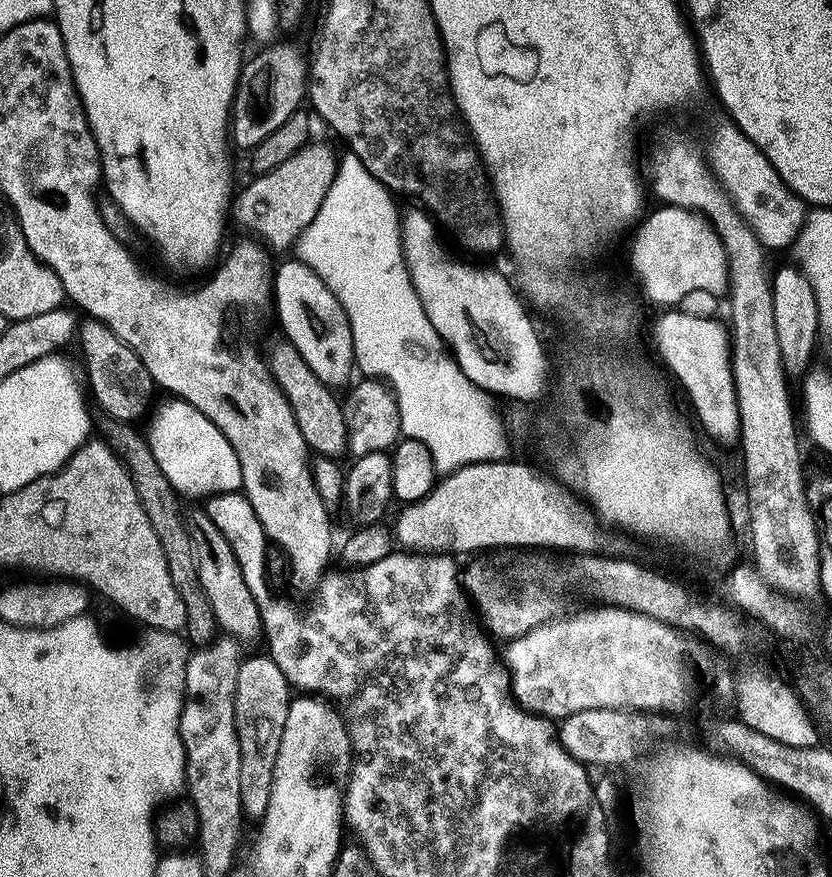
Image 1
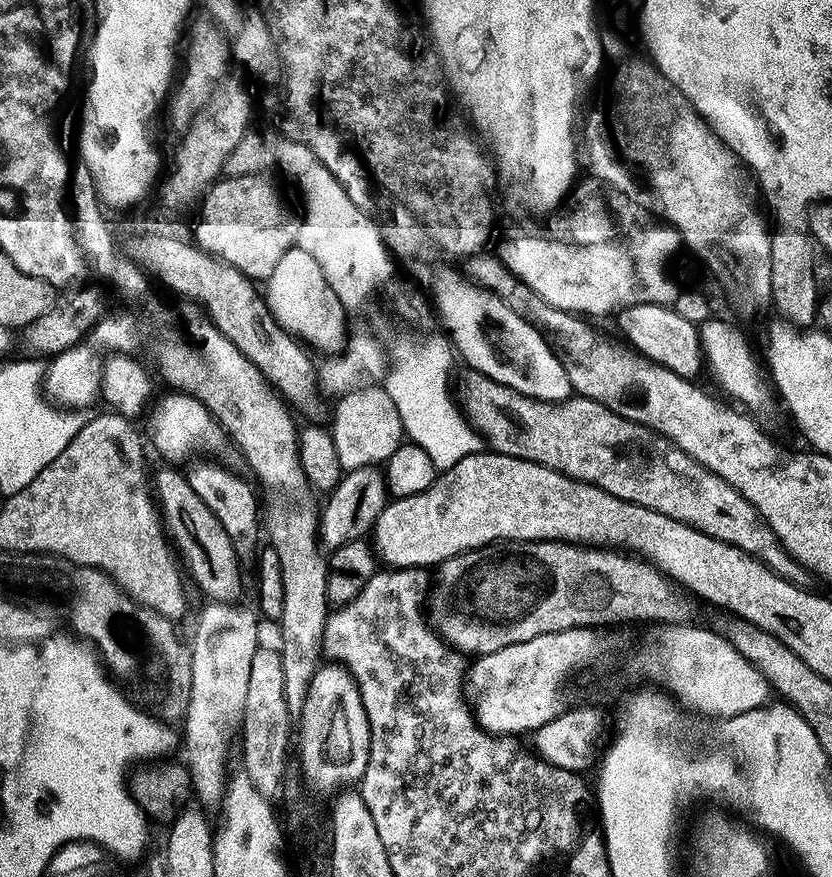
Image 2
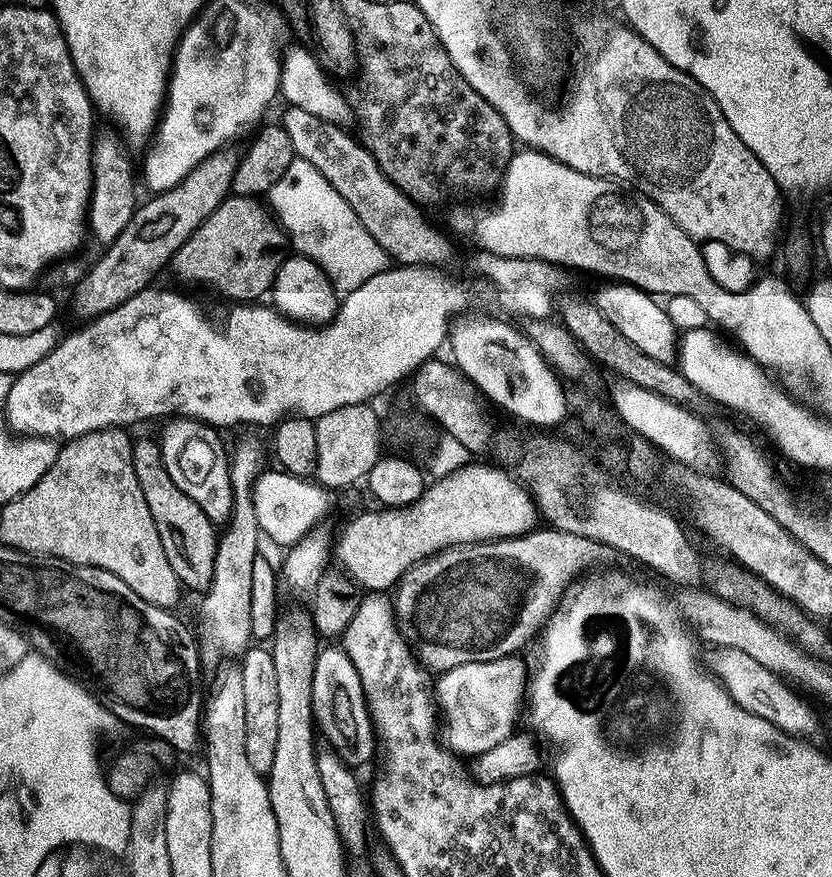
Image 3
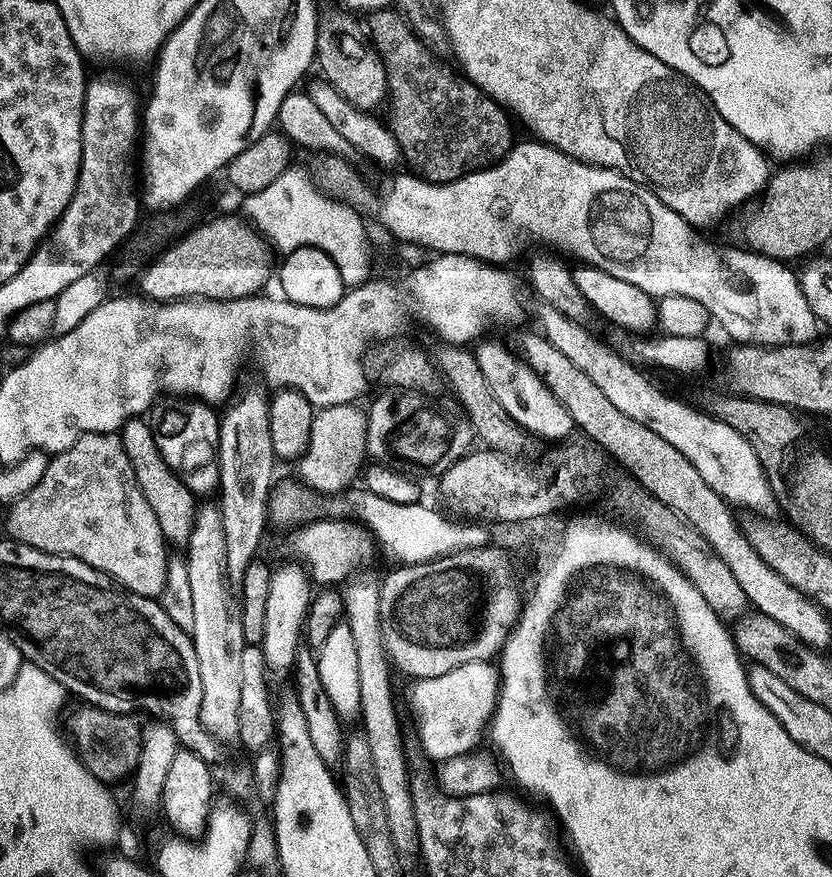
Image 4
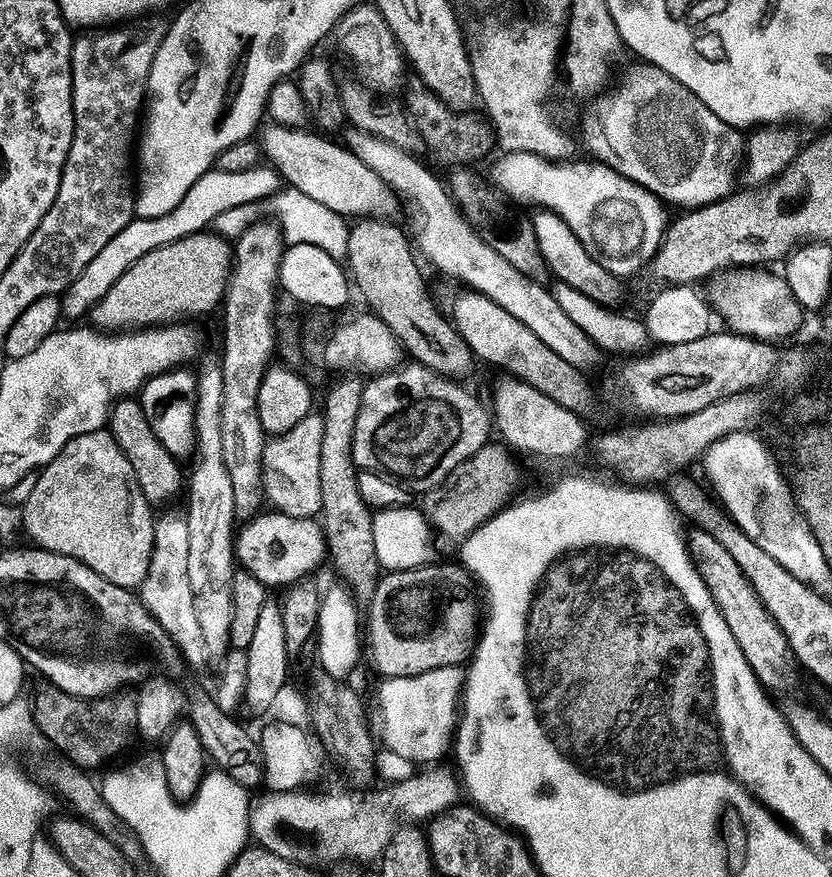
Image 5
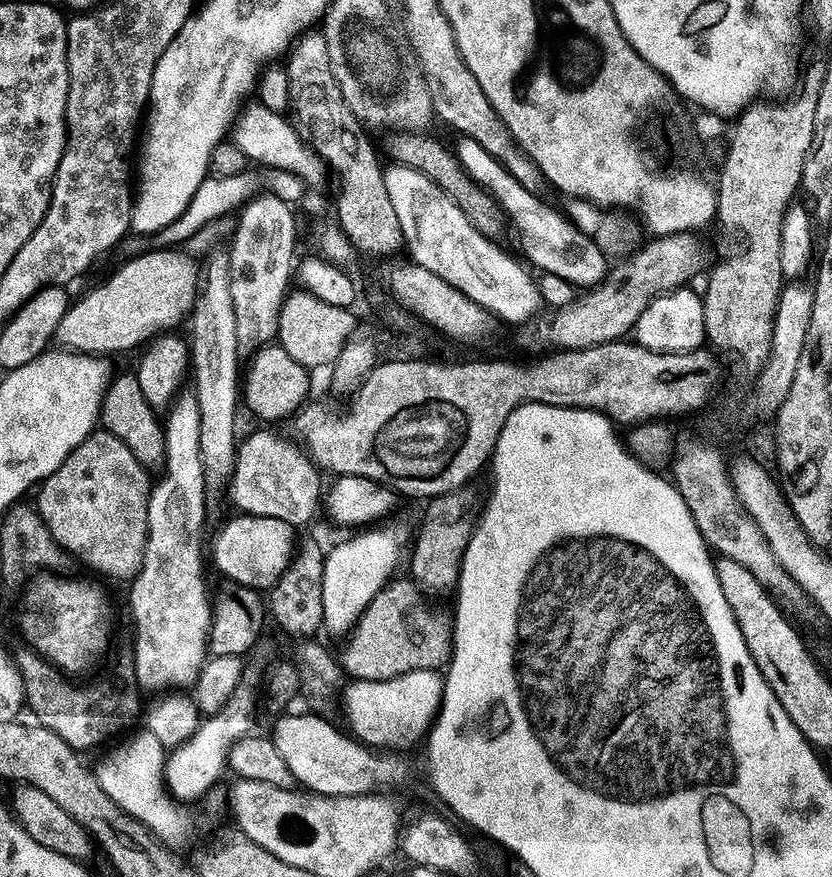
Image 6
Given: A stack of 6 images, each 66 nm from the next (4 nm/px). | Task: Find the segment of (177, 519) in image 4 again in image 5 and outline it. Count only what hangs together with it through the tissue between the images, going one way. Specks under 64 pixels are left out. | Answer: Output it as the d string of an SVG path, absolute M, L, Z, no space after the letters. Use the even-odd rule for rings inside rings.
M121 398L115 401L109 411L106 428L112 433L114 442L118 442L118 450L126 454L126 462L130 462L131 468L134 469L134 478L138 478L142 494L146 494L149 504L159 506L182 492L186 476L184 472L180 473L181 461L172 456L170 450L162 446L162 442L158 442L158 434L154 434L146 420L139 399Z

